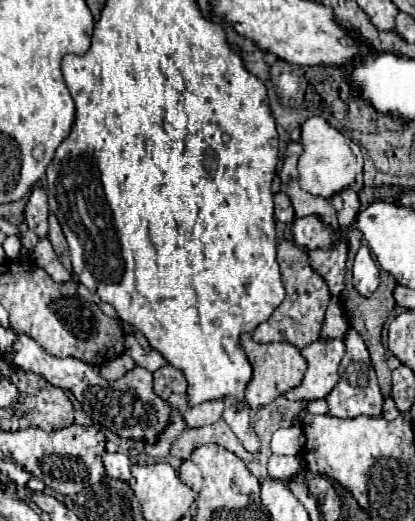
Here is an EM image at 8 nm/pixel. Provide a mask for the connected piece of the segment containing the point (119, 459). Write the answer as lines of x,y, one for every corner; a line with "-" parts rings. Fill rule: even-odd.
104,452
102,461
107,476
121,481
131,479
130,460
126,454

